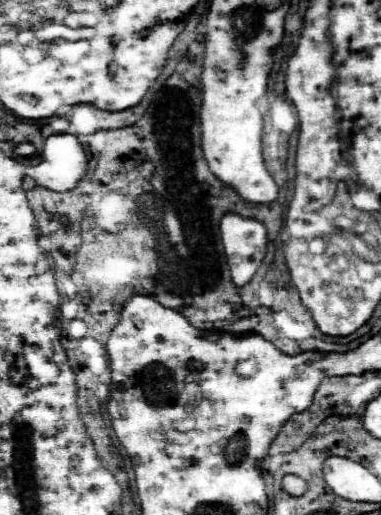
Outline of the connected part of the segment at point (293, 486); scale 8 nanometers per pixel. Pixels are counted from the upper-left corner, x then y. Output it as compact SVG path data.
M285 475L283 477L283 489L293 497L301 497L307 491L307 483L305 483L305 479L301 479L297 475Z

